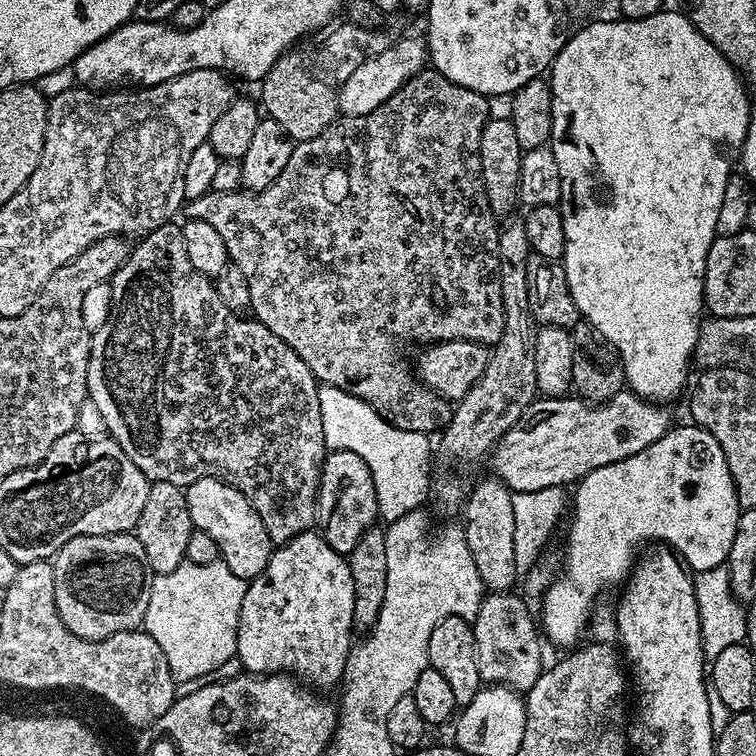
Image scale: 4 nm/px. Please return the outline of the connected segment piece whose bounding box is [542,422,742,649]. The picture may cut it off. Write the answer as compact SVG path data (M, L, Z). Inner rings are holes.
M685 422L681 428L679 426L669 428L666 434L662 434L662 438L658 438L658 442L654 442L654 446L646 446L646 450L638 450L638 454L630 454L630 458L622 458L622 462L614 462L610 466L598 466L598 470L590 470L590 474L586 474L578 481L574 491L576 491L576 497L573 500L571 497L570 500L572 525L568 528L568 549L564 552L564 573L561 571L545 590L542 607L542 617L544 616L544 624L542 620L543 635L547 639L549 636L560 648L569 647L568 649L571 649L573 646L581 643L580 635L583 632L585 634L586 629L589 627L590 617L600 600L598 599L600 592L614 587L615 584L616 587L623 585L624 581L628 578L629 572L632 570L632 565L638 559L638 553L645 546L651 545L653 542L659 542L661 545L671 548L693 573L705 572L706 570L714 570L721 567L728 559L730 546L734 546L734 534L738 530L738 518L742 509L738 502L734 478L730 474L730 466L726 466L726 454L722 454L722 446L718 446L718 442L714 442L714 438L705 428L698 428L691 422Z

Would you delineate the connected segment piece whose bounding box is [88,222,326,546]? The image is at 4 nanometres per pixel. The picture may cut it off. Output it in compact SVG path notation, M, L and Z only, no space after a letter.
M169 222L163 224L161 228L156 228L153 232L149 232L147 236L139 241L140 244L131 249L128 253L128 261L123 264L119 270L112 275L110 281L112 285L112 309L110 314L103 317L100 329L92 332L92 349L90 350L90 362L88 363L88 399L94 402L94 406L98 406L98 411L102 413L102 422L104 423L107 435L111 439L118 442L118 446L122 446L122 450L130 458L130 462L134 462L134 466L138 466L138 470L142 470L142 474L147 476L149 481L161 480L162 482L170 482L171 484L179 484L187 486L192 484L192 476L200 478L200 472L207 472L209 476L217 476L222 482L226 482L230 486L234 486L234 490L238 490L250 502L250 506L254 506L254 510L258 510L258 518L262 518L262 526L266 526L266 534L270 534L273 545L279 546L290 542L298 534L313 531L318 524L318 497L320 494L320 466L324 463L326 455L326 445L324 435L322 434L322 410L320 409L320 388L318 381L312 372L306 366L306 362L302 362L302 358L298 358L298 354L294 354L294 350L290 350L290 346L286 346L286 342L282 342L277 338L265 324L260 323L255 318L245 318L243 315L232 312L226 306L226 302L222 302L222 298L216 292L216 285L209 277L198 274L198 270L194 270L194 265L190 262L190 258L186 258L186 246L182 242L182 227L179 223Z

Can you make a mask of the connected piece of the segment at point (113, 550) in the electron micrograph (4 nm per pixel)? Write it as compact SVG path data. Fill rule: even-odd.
M115 532L105 536L79 536L70 538L51 561L54 570L54 602L58 606L58 618L74 634L83 640L105 640L111 636L131 634L141 627L146 618L150 569L146 563L146 550L132 532Z

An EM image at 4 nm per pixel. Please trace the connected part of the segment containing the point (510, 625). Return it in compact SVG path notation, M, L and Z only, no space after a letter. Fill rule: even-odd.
M512 590L485 595L475 620L471 621L478 674L485 685L514 688L524 694L534 686L534 682L538 682L542 671L542 636L537 621L535 624L532 620L535 620L534 614L524 604L523 595Z

